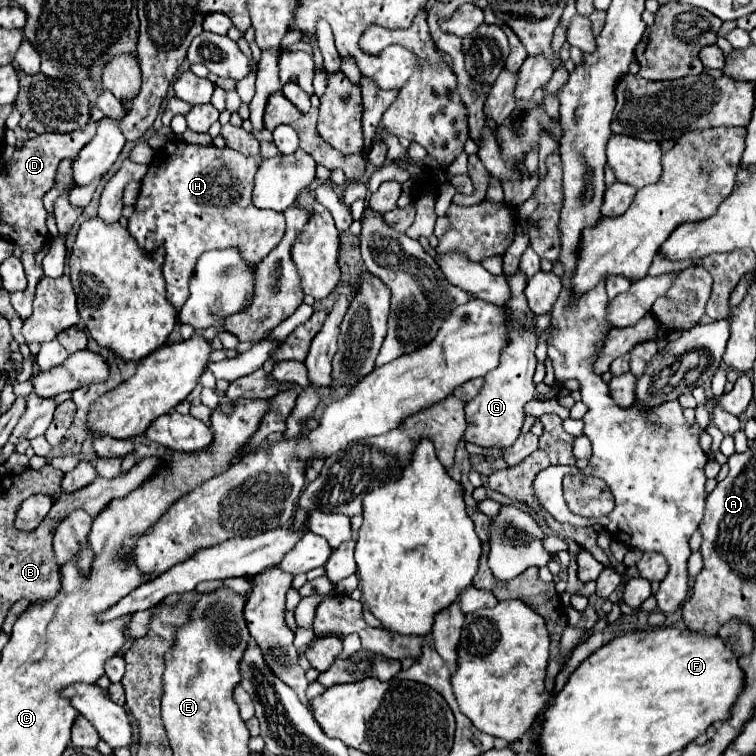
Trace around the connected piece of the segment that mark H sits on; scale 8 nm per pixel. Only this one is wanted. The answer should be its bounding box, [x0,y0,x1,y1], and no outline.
[128,140,284,312]

